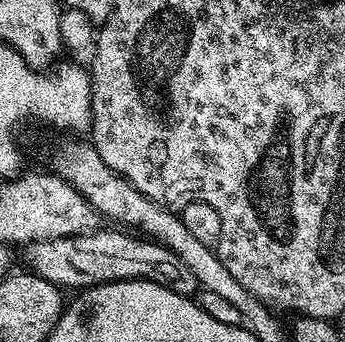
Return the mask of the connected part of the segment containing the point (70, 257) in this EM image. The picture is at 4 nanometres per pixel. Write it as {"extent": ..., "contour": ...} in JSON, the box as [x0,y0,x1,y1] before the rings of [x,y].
{"extent":[23,229,201,297],"contour":[[[120,229],[104,230],[57,239],[38,239],[35,243],[27,244],[23,248],[24,259],[28,262],[27,270],[31,274],[41,275],[61,289],[97,287],[99,283],[116,283],[119,279],[145,279],[189,297],[201,290],[198,277],[194,277],[194,273],[190,273],[184,262],[164,244],[136,233],[123,235]]]}

